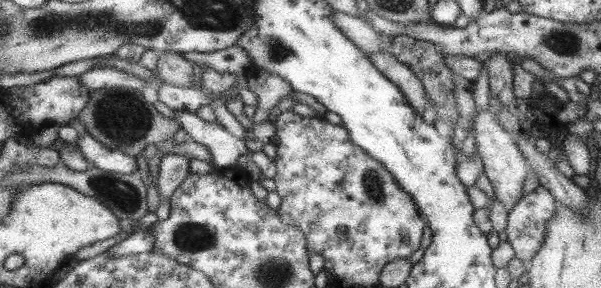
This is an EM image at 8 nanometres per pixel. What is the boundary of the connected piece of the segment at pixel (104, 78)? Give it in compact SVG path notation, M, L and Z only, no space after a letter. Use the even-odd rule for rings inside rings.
M108 65L104 67L94 67L76 76L76 79L86 87L88 92L93 92L99 88L132 88L138 90L141 80L130 73L116 70Z

